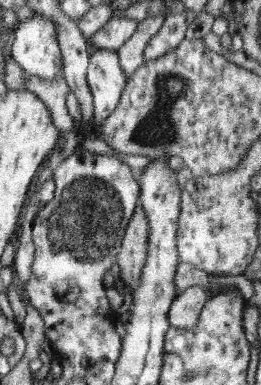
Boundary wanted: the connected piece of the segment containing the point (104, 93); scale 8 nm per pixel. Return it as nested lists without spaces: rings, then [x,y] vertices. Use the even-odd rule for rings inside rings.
[[[90,50],[86,79],[92,94],[95,123],[102,123],[119,104],[127,86],[118,54],[109,50]]]

